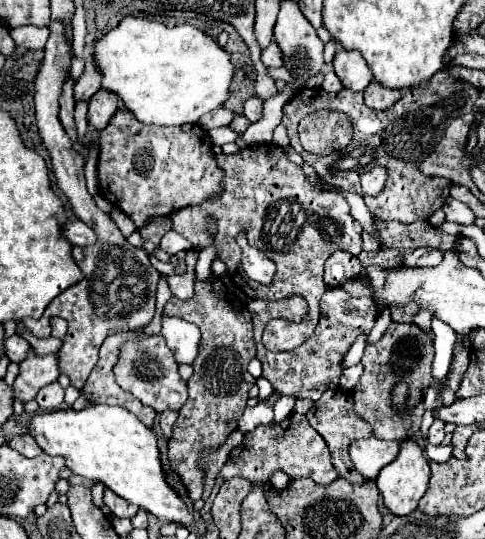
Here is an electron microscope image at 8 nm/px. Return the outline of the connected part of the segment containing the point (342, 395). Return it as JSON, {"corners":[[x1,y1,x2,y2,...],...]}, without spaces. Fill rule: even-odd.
{"corners":[[343,389,325,391,323,397,313,403,313,407,307,411,305,417,311,423,311,427,325,439,339,477,347,479,353,485,363,483,365,481,363,475,359,475,359,471,355,471,355,465,349,459,349,445,357,439,365,439,365,437,373,435,373,431,371,431,371,425,367,421,363,421,363,419,359,419,359,415,355,415,355,407,351,403,351,393,343,391]]}

